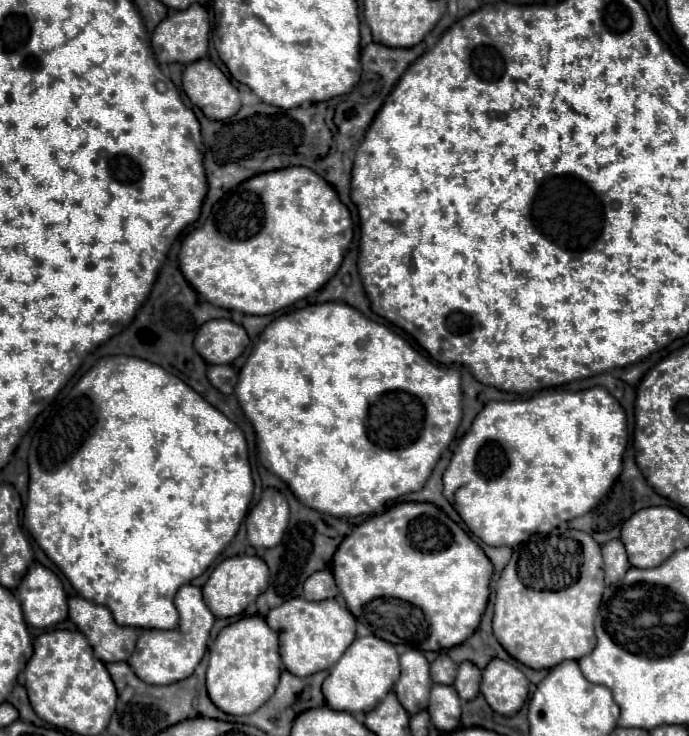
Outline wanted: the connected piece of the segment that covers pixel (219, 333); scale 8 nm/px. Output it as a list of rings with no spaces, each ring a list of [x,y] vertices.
[[[232,320],[206,322],[196,338],[194,348],[208,364],[232,364],[248,346],[248,334],[240,324]]]

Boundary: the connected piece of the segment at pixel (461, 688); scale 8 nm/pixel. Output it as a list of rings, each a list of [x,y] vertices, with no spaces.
[[[462,662],[458,666],[458,676],[454,688],[462,700],[474,700],[480,690],[480,676],[482,672],[472,662]]]

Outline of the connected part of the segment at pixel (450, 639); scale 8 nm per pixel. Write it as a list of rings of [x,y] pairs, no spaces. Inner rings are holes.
[[[402,502],[402,504],[396,504],[392,508],[388,508],[384,514],[378,514],[378,516],[372,516],[368,520],[364,520],[360,526],[354,528],[354,532],[350,536],[346,536],[342,540],[342,544],[338,546],[336,554],[334,554],[334,566],[332,566],[332,574],[336,578],[336,584],[340,588],[340,594],[348,606],[348,610],[354,614],[354,618],[368,626],[378,638],[390,642],[390,644],[404,644],[408,648],[414,648],[414,650],[422,650],[422,652],[428,652],[428,650],[450,650],[458,644],[462,644],[466,638],[470,638],[474,634],[474,630],[478,628],[480,624],[480,618],[486,610],[486,604],[488,604],[488,596],[490,596],[490,578],[492,578],[492,562],[488,560],[488,556],[480,550],[480,546],[454,522],[446,516],[446,512],[442,512],[438,506],[434,504],[426,504],[426,502]]]

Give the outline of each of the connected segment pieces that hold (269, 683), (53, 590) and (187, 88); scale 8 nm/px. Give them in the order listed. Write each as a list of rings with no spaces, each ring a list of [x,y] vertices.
[[[262,616],[240,618],[226,626],[210,648],[210,664],[206,672],[206,688],[210,700],[226,714],[242,716],[256,712],[276,690],[282,672],[278,654],[278,636],[268,628]]]
[[[34,564],[20,586],[16,588],[16,596],[22,604],[24,620],[34,628],[54,626],[68,616],[66,594],[58,576],[44,568],[42,564]]]
[[[208,58],[186,66],[182,86],[188,98],[212,120],[226,120],[240,110],[238,90]]]

